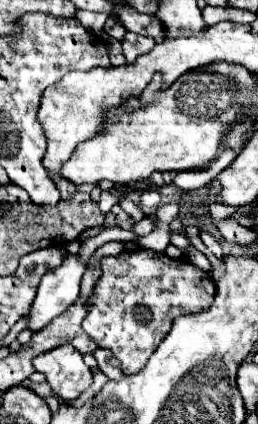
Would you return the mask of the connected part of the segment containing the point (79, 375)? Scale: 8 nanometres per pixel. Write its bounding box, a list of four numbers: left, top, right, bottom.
[33,344,93,400]

